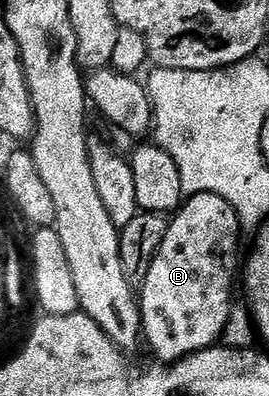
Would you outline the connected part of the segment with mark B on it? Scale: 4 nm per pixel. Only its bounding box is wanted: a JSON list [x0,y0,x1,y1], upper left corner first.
[138,194,241,364]

